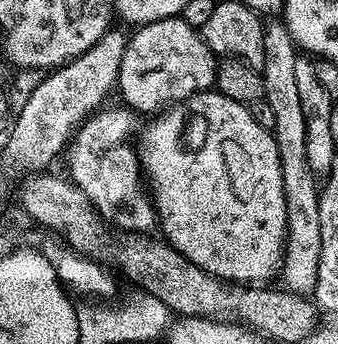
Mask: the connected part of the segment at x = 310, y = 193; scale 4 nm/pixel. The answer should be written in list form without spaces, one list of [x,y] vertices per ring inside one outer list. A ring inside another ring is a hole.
[[[279,21],[270,22],[265,29],[265,61],[261,72],[264,79],[264,99],[274,112],[271,131],[279,147],[281,181],[285,189],[287,209],[287,241],[283,245],[281,264],[283,282],[281,283],[288,291],[311,293],[315,289],[317,269],[321,259],[321,213],[319,212],[321,187],[318,182],[315,184],[317,172],[309,165],[309,153],[305,145],[304,107],[301,105],[301,97],[298,96],[297,80],[294,75],[294,66],[298,58],[297,45],[286,26]]]

